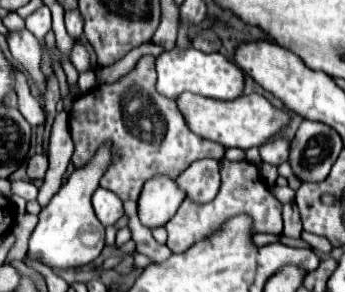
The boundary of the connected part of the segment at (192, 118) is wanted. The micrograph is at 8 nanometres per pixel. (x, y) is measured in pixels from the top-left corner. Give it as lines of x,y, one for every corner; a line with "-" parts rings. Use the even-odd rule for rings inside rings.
185,92
185,94
179,94
175,98
175,102
177,102
177,108
181,110
181,114
185,114
185,122
189,126
189,130
193,130
195,134
201,134
201,138
209,138
211,142
217,142
225,148
235,146
235,148
247,150
253,146
261,146
289,122
289,116
283,110
271,106
269,100
263,98
261,94
239,96
235,100
223,102
223,100
213,100
213,98

